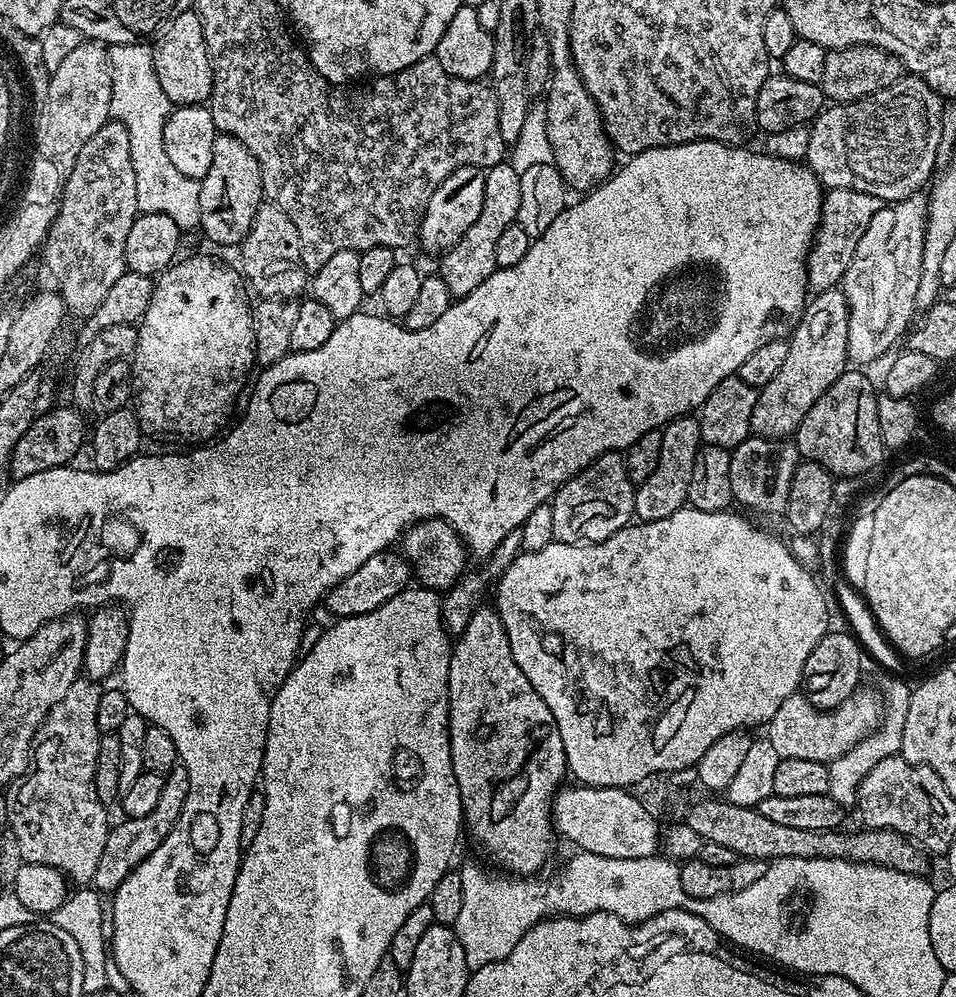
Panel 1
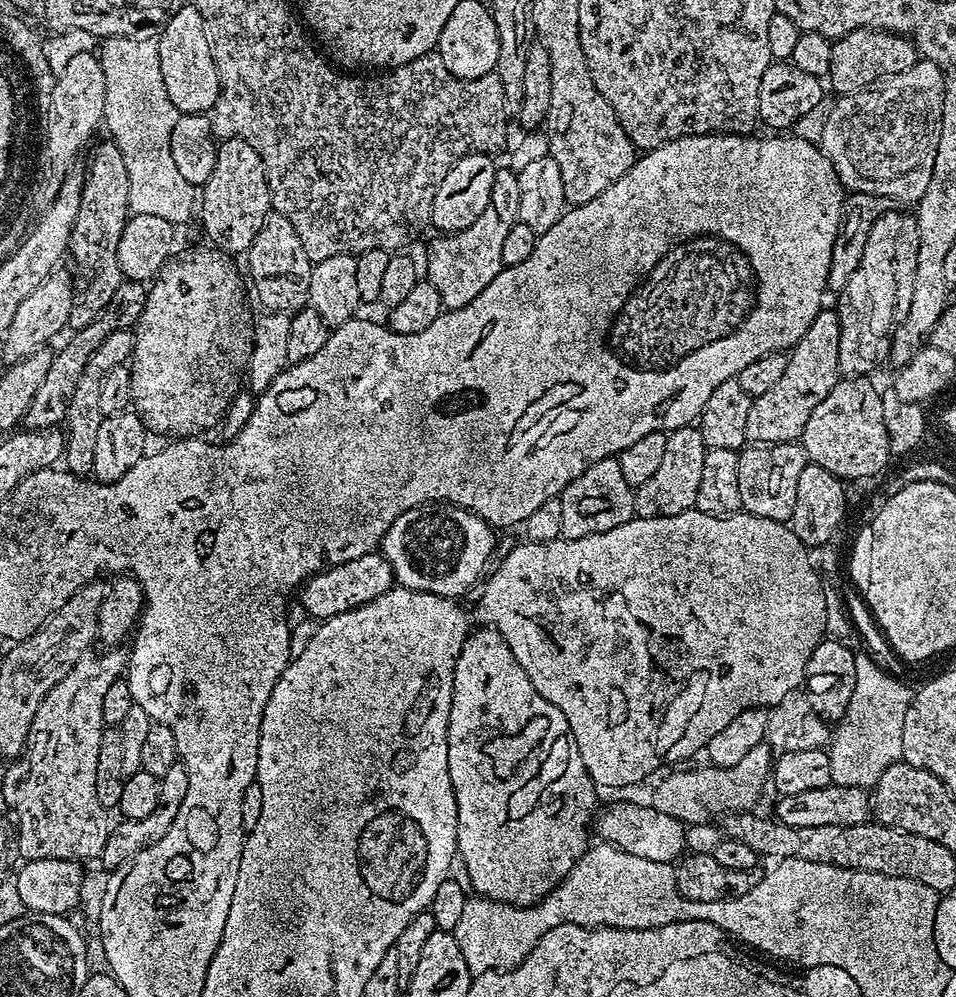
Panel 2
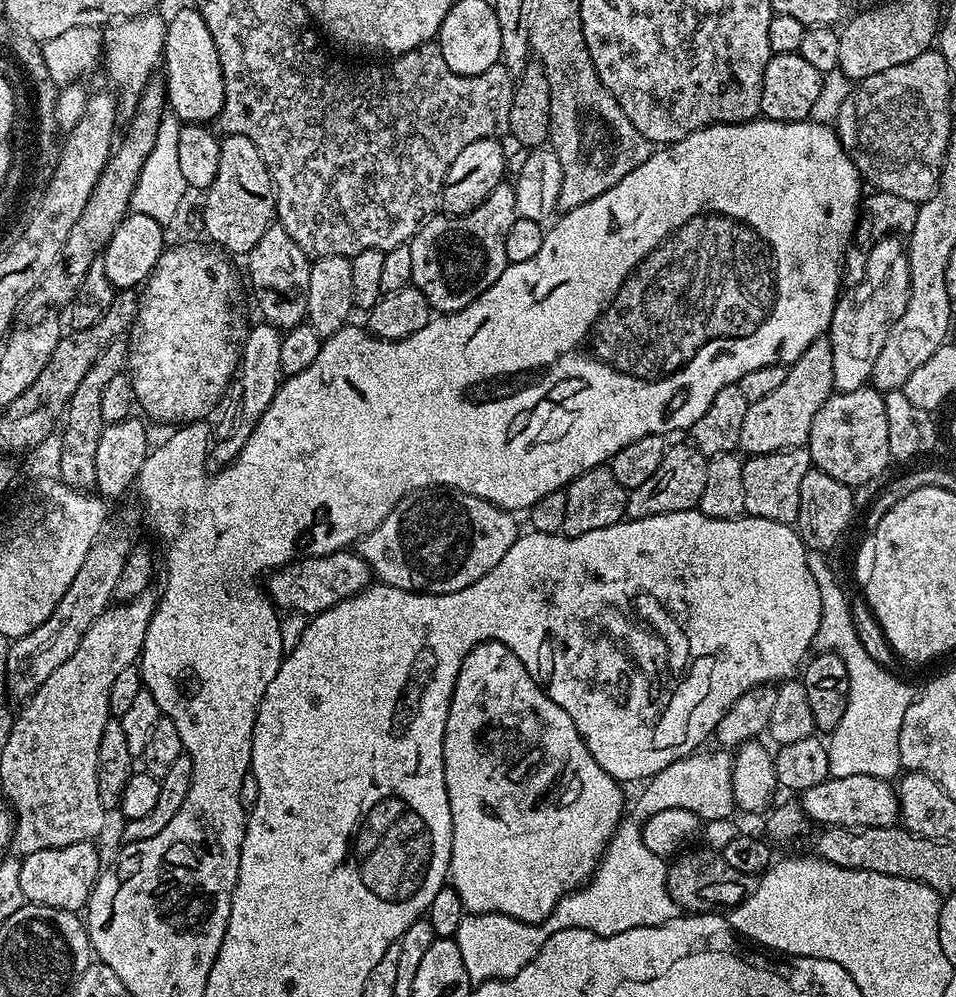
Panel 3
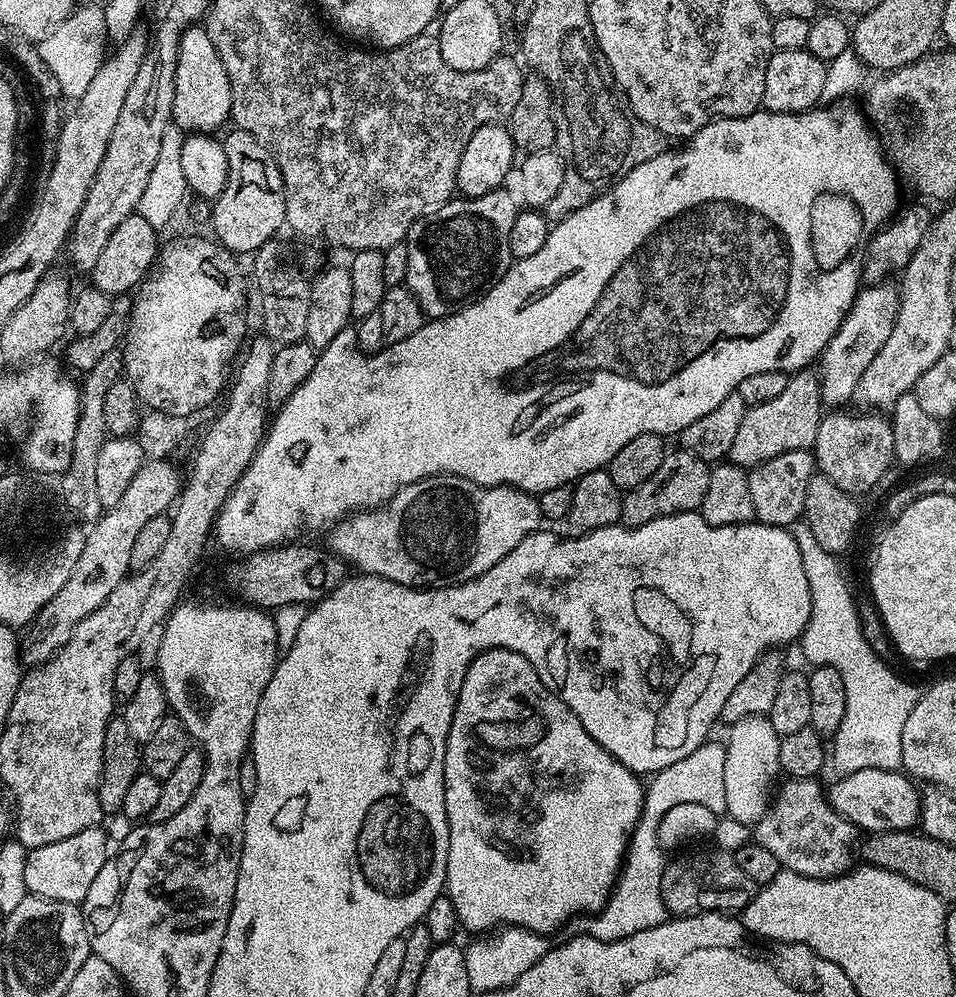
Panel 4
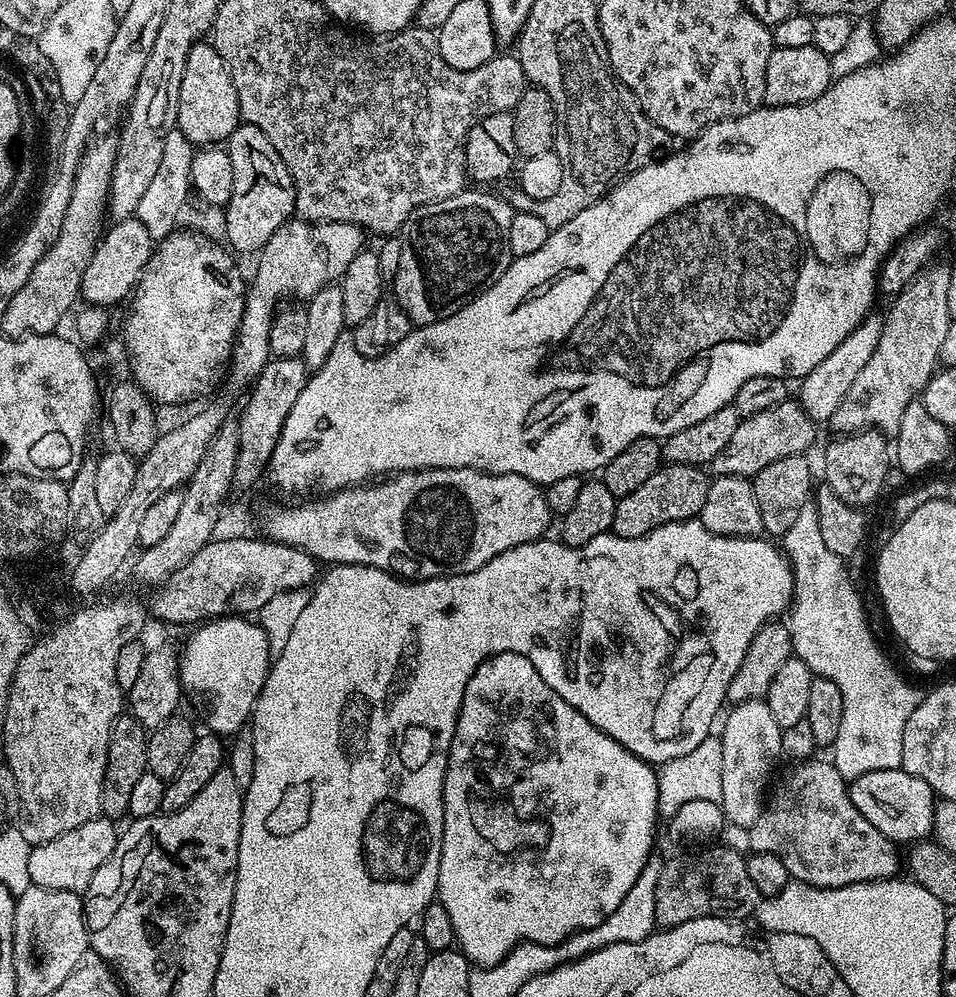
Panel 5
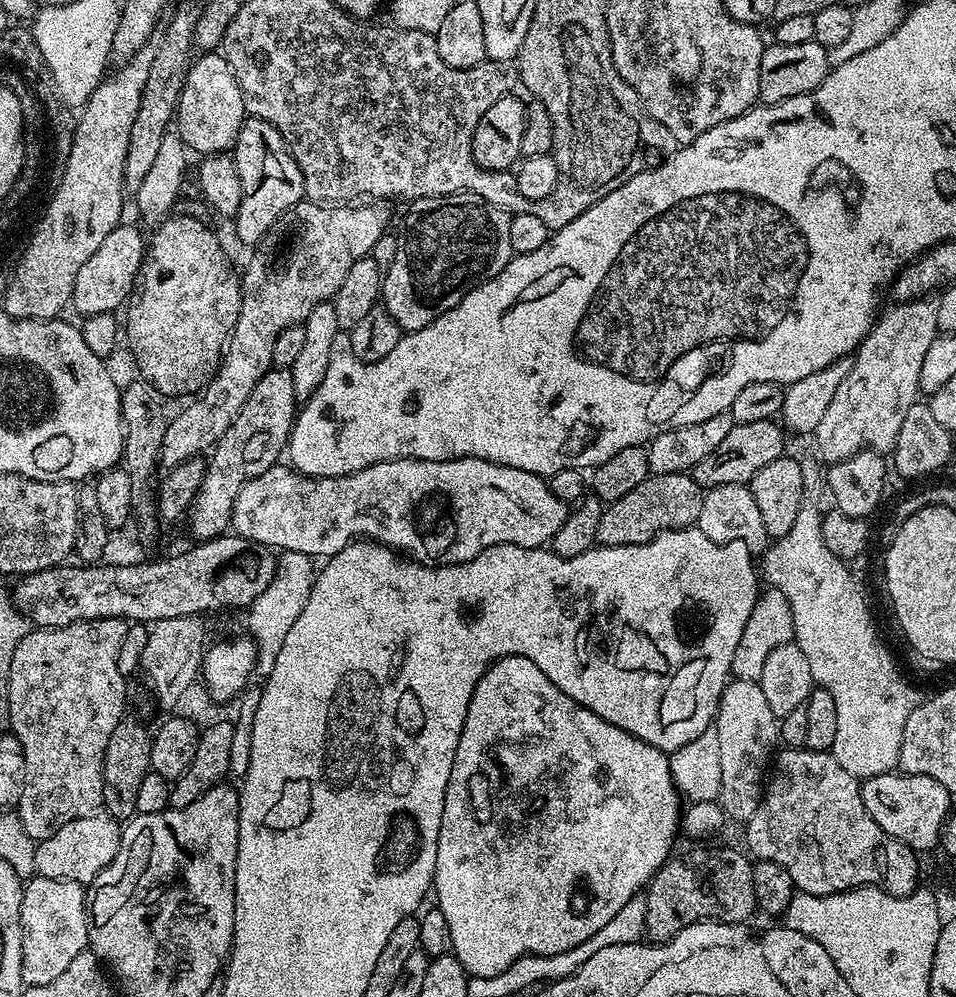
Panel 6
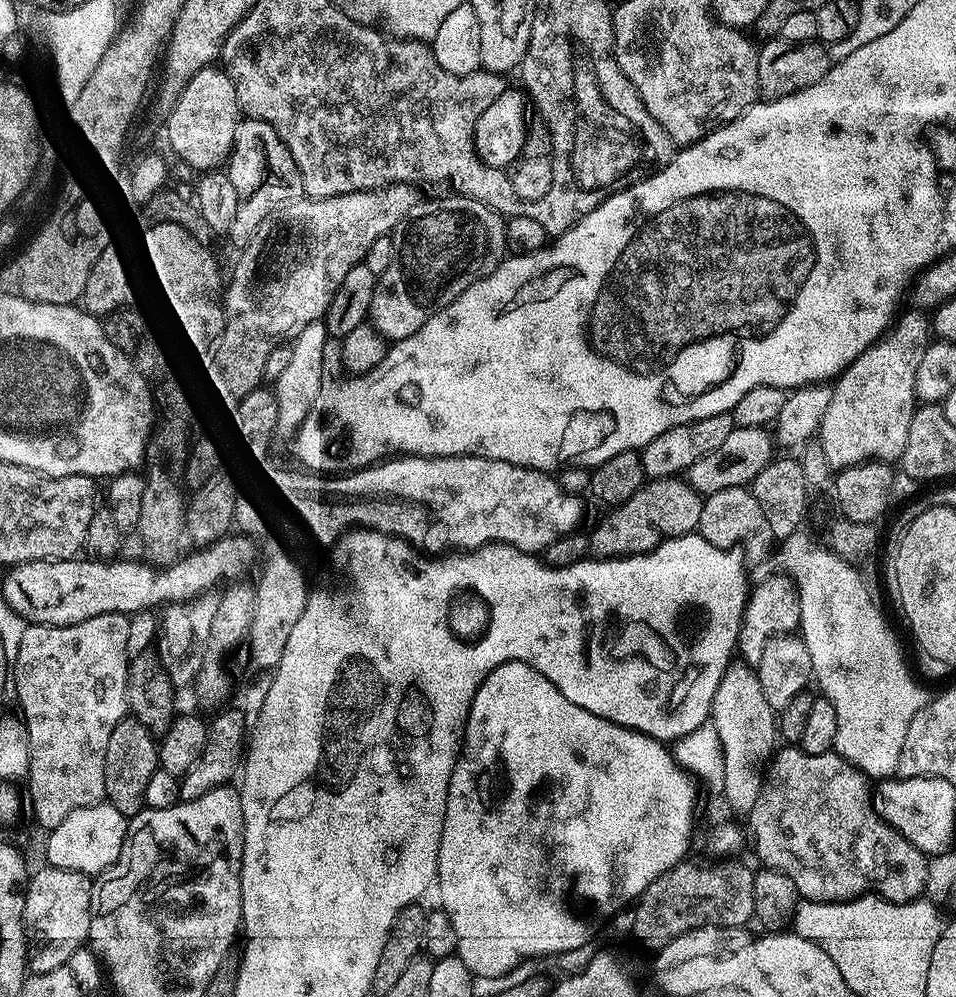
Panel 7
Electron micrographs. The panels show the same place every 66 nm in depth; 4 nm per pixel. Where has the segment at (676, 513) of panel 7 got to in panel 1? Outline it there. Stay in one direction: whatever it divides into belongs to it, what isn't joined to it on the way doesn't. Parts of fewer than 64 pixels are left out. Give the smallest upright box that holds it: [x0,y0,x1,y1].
[634,415,701,521]

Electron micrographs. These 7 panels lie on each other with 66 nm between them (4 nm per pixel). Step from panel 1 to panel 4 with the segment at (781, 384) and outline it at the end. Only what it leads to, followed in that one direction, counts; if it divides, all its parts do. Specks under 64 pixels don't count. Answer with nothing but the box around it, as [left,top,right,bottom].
[727,370,822,470]

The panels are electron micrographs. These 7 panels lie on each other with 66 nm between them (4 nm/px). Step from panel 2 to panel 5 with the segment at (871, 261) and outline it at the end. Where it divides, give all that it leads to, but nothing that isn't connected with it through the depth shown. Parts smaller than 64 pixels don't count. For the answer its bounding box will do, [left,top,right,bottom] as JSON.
[798,314,884,421]

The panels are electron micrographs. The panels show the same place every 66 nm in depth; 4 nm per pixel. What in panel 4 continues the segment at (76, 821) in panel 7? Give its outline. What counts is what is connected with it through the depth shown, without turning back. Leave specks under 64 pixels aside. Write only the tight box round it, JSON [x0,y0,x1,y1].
[26,826,110,905]

